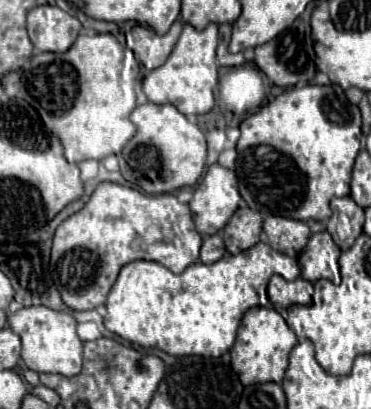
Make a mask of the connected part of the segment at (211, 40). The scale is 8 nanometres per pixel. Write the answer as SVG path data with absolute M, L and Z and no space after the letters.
M184 24L184 30L168 56L168 60L148 72L142 80L142 90L154 104L174 104L182 114L206 114L214 106L214 88L218 86L218 62L216 62L218 26L208 24L204 30L196 30Z

